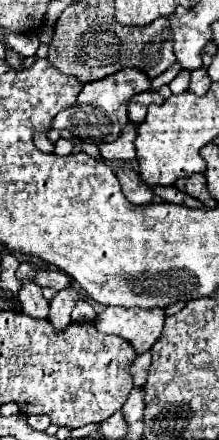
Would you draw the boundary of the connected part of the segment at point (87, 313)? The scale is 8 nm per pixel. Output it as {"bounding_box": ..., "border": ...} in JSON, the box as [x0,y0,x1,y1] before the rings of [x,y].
{"bounding_box":[71,301,95,323],"border":[[[79,301],[71,313],[74,323],[93,323],[95,321],[95,309],[85,301]]]}

